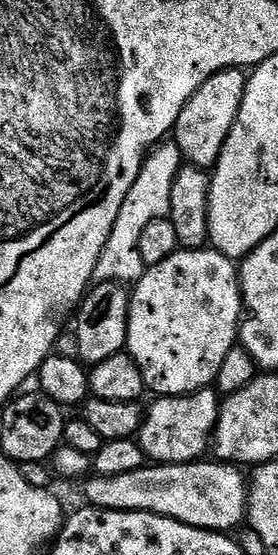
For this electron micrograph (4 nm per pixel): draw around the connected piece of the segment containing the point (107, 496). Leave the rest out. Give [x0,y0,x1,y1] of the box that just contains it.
[83,459,249,531]

